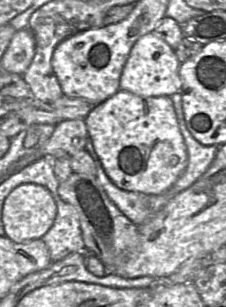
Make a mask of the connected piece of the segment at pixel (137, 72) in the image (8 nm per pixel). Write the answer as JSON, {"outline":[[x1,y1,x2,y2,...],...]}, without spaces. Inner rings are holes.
{"outline":[[153,33,141,36,133,45,120,77,120,90,140,96,172,96,182,91,181,62,175,50]]}

